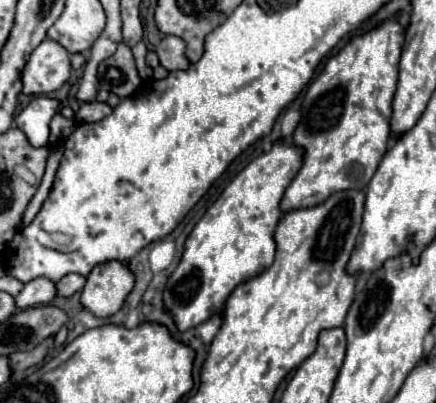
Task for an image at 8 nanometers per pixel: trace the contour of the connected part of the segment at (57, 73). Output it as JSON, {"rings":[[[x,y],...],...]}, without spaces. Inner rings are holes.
{"rings":[[[43,40],[23,70],[25,94],[49,94],[59,90],[71,76],[69,52],[55,40]]]}

